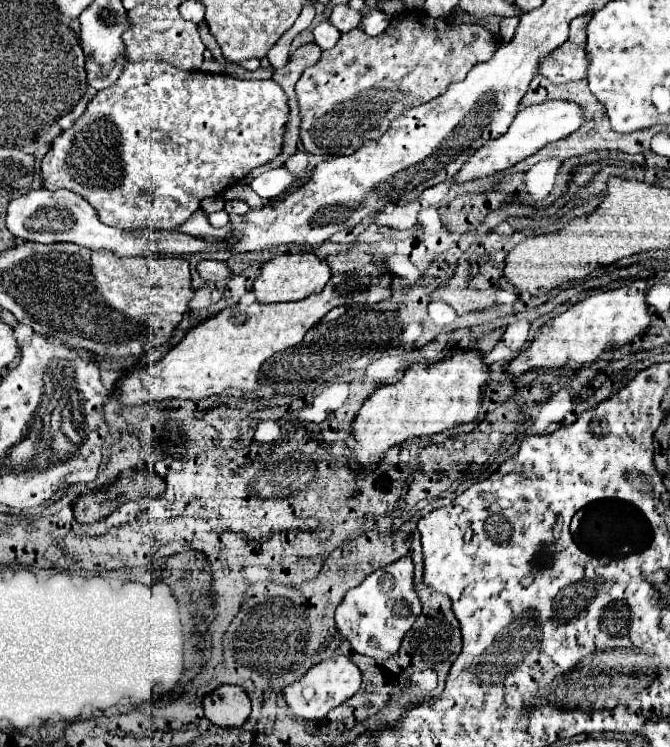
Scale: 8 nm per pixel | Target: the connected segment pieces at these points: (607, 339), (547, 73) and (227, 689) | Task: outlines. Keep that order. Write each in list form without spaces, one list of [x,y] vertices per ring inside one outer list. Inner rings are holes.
[[[633,280],[619,290],[593,292],[583,302],[573,304],[567,312],[543,324],[531,346],[523,350],[515,360],[511,360],[505,372],[513,378],[521,378],[525,372],[537,368],[565,368],[573,366],[573,362],[577,368],[591,366],[593,362],[601,360],[605,352],[623,348],[649,326],[645,290],[647,280]]]
[[[579,16],[571,22],[567,42],[563,42],[547,58],[541,60],[539,72],[545,78],[549,78],[555,84],[587,78],[589,60],[585,54],[585,44],[587,44],[585,28],[587,28],[585,16]]]
[[[219,686],[203,700],[205,716],[221,728],[241,728],[251,714],[251,700],[241,686]]]

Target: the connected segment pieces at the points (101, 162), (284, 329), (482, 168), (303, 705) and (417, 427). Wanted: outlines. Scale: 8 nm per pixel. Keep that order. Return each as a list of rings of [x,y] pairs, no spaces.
[[[127,62],[123,72],[119,74],[117,82],[105,90],[99,90],[95,94],[95,98],[89,102],[87,110],[75,120],[75,124],[69,130],[63,130],[51,142],[51,148],[41,162],[41,180],[43,180],[43,186],[47,190],[65,188],[65,190],[71,190],[71,192],[83,196],[99,212],[99,218],[105,224],[125,228],[125,230],[143,228],[143,226],[159,228],[159,230],[171,230],[175,226],[181,226],[193,212],[197,212],[205,198],[215,198],[215,196],[223,194],[231,184],[241,180],[253,168],[271,162],[283,148],[283,136],[285,136],[287,120],[289,120],[287,94],[283,92],[283,88],[275,80],[241,80],[241,78],[227,76],[227,74],[207,74],[201,70],[181,70],[181,68],[169,66],[165,62]]]
[[[363,272],[345,274],[343,278],[333,276],[323,292],[311,294],[297,302],[285,304],[237,304],[225,308],[219,314],[207,318],[197,328],[193,328],[169,354],[149,366],[149,368],[131,368],[125,372],[125,380],[117,382],[119,398],[125,406],[147,404],[151,400],[181,398],[181,400],[203,400],[207,396],[219,394],[227,388],[239,388],[245,392],[257,390],[259,368],[275,352],[291,348],[303,340],[309,328],[313,328],[329,310],[337,306],[363,306],[375,304],[391,298],[391,284],[381,286],[377,276],[367,276]]]
[[[549,100],[549,102],[543,102],[543,104],[521,108],[519,114],[515,116],[513,124],[509,126],[507,134],[503,134],[497,140],[491,140],[489,144],[479,148],[479,152],[475,152],[475,156],[471,156],[471,160],[467,160],[467,164],[463,164],[463,168],[455,174],[453,182],[463,184],[463,182],[469,182],[469,180],[481,180],[481,178],[489,178],[489,176],[495,176],[499,172],[505,172],[511,166],[515,166],[517,162],[525,160],[531,154],[535,154],[537,150],[541,150],[545,144],[567,138],[583,122],[585,122],[583,112],[575,102]]]
[[[335,656],[329,660],[319,662],[313,666],[301,680],[289,684],[283,694],[287,700],[287,706],[293,714],[305,718],[305,720],[321,720],[329,710],[343,704],[347,698],[351,698],[361,686],[361,672],[359,668],[347,658],[347,656]]]
[[[451,350],[435,364],[409,366],[397,384],[379,386],[357,412],[351,424],[355,444],[345,456],[349,468],[373,472],[391,446],[473,422],[481,408],[481,390],[487,378],[489,368],[479,352]]]

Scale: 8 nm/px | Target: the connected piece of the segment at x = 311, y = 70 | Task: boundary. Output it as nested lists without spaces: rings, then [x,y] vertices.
[[[409,10],[409,12],[403,12],[401,16],[395,16],[395,18],[391,20],[389,28],[387,28],[381,36],[377,36],[377,38],[367,36],[367,34],[365,34],[363,30],[359,30],[359,28],[355,28],[355,30],[351,30],[351,32],[347,32],[347,34],[341,34],[337,46],[331,48],[331,50],[323,50],[321,60],[319,60],[315,66],[305,68],[303,76],[299,78],[299,82],[297,82],[297,86],[295,86],[297,98],[299,98],[299,106],[301,106],[301,120],[303,120],[303,122],[301,122],[301,140],[303,140],[305,150],[307,150],[309,154],[325,156],[325,158],[343,156],[343,154],[353,154],[353,152],[357,152],[365,142],[369,142],[369,140],[379,140],[379,136],[385,134],[385,130],[389,128],[389,124],[391,124],[397,116],[401,116],[405,108],[413,108],[413,106],[425,104],[425,102],[429,102],[429,100],[441,96],[441,94],[449,88],[449,84],[463,80],[463,78],[467,76],[467,72],[469,72],[475,64],[487,62],[487,60],[495,54],[495,50],[497,50],[497,44],[495,44],[493,36],[491,36],[483,26],[479,26],[479,24],[451,26],[451,24],[447,24],[447,22],[443,22],[443,20],[431,18],[429,14],[425,14],[425,12],[421,12],[421,10]]]

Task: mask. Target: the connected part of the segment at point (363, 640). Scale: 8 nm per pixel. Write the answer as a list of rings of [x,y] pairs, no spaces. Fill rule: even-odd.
[[[403,556],[387,568],[375,570],[357,588],[347,592],[335,610],[335,622],[337,630],[351,642],[355,652],[375,660],[385,660],[399,652],[403,636],[411,630],[415,618],[421,612],[421,600],[415,592],[413,576],[413,560]]]

